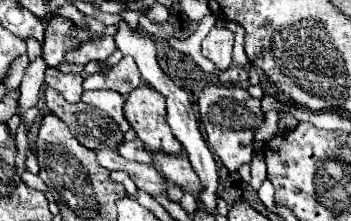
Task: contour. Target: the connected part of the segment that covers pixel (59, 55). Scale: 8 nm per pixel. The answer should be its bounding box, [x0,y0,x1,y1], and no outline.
[43,17,83,69]

